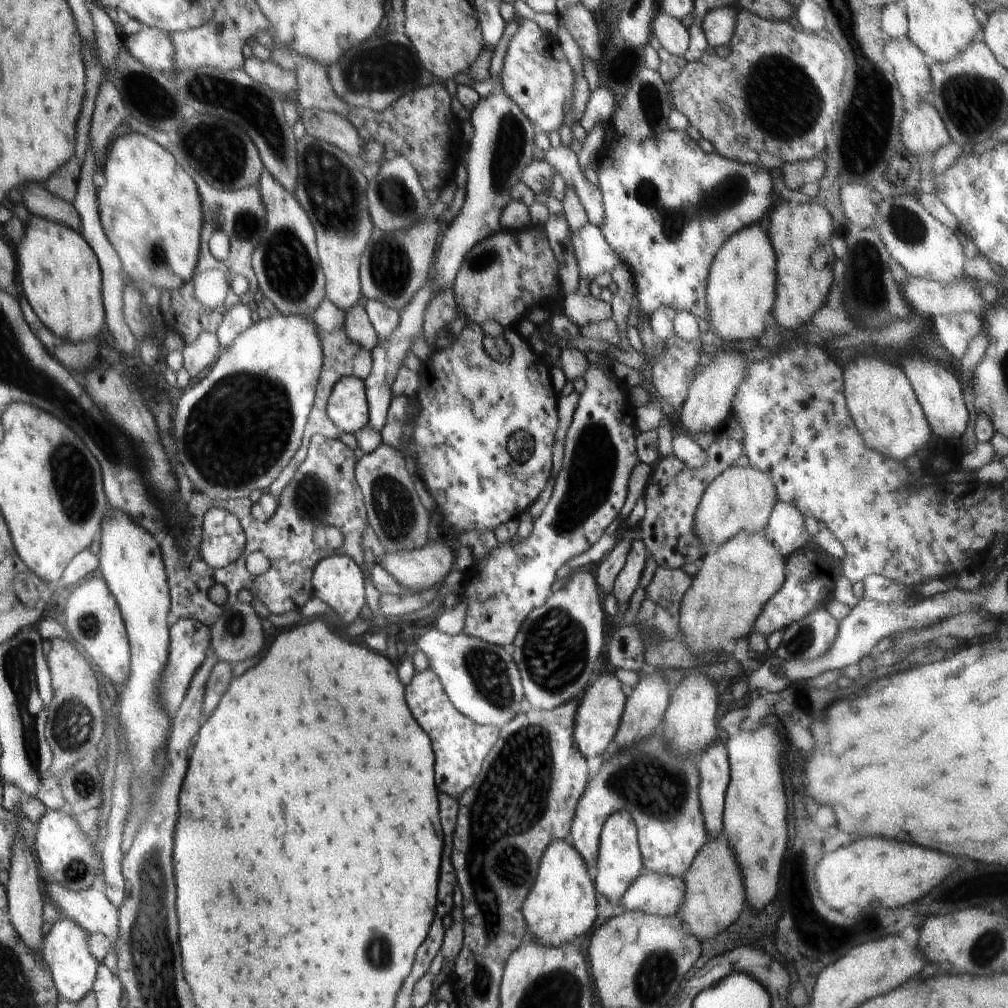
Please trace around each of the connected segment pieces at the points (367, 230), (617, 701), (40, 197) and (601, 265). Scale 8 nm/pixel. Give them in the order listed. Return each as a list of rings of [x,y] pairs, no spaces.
[[[306,133],[297,141],[298,180],[295,196],[311,220],[317,240],[320,268],[325,276],[325,293],[346,312],[363,296],[361,256],[374,228],[367,205],[366,178],[358,166],[336,145]]]
[[[608,672],[596,675],[592,683],[585,688],[576,707],[573,741],[577,752],[585,758],[588,766],[592,766],[594,760],[600,758],[614,740],[625,707],[626,692],[627,689],[622,686],[616,675]]]
[[[32,184],[24,190],[24,204],[34,216],[42,216],[46,220],[52,220],[74,228],[79,226],[79,214],[73,204],[44,190],[40,184]]]
[[[586,223],[577,232],[570,233],[573,253],[576,257],[580,278],[585,278],[594,287],[594,279],[602,272],[611,271],[615,266],[622,265],[623,261],[606,242],[601,230],[594,223]]]

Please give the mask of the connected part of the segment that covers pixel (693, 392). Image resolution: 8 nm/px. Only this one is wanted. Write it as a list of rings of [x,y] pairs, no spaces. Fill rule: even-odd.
[[[726,353],[716,354],[711,362],[704,366],[702,372],[696,373],[686,392],[686,398],[682,401],[680,422],[685,432],[692,436],[695,432],[717,432],[718,426],[724,422],[724,418],[731,412],[731,402],[740,381],[745,377],[746,362],[738,356]]]

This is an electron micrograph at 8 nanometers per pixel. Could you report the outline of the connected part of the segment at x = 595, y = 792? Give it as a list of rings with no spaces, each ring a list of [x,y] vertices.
[[[658,735],[648,737],[646,742],[637,741],[630,748],[619,749],[609,755],[601,764],[598,774],[587,784],[584,794],[577,804],[572,821],[569,841],[580,853],[590,874],[594,874],[599,853],[599,838],[606,819],[620,809],[626,809],[637,826],[637,839],[643,860],[644,872],[668,875],[682,879],[683,874],[690,868],[698,851],[707,843],[708,836],[703,823],[703,816],[698,796],[699,774],[697,766],[690,758],[674,758],[668,748],[664,746]]]

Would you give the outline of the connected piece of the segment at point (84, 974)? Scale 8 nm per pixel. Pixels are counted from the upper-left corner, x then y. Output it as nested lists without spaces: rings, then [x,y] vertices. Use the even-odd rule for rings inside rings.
[[[61,916],[46,936],[44,935],[41,956],[54,977],[60,998],[64,1000],[77,1003],[91,992],[92,984],[95,984],[96,970],[99,970],[99,966],[92,952],[88,952],[88,945],[82,927],[74,922],[68,922],[68,918],[64,916]]]

